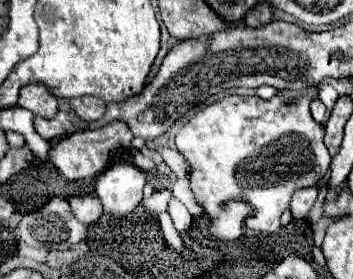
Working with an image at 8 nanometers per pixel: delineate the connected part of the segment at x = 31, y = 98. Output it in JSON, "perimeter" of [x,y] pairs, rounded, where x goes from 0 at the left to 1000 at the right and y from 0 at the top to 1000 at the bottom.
{"perimeter":[[[88,297],[88,305],[71,305],[59,319],[59,341],[54,341],[54,384],[65,391],[82,391],[88,405],[110,412],[110,419],[150,419],[156,398],[161,398],[161,355],[139,333],[139,319],[127,319],[127,305],[110,305],[110,297]]]}

